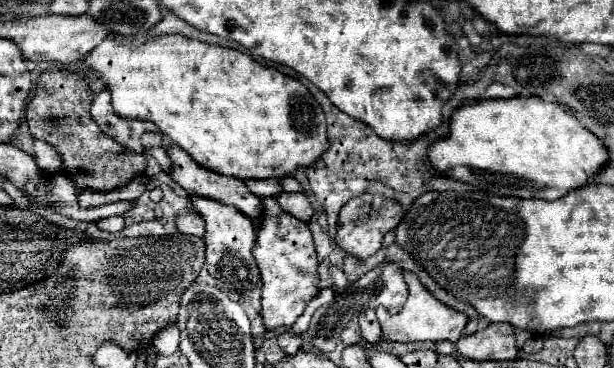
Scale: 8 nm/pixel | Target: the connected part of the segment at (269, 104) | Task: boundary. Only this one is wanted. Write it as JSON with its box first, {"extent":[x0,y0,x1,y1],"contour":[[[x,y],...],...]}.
{"extent":[84,35,328,179],"contour":[[[146,35],[142,41],[134,37],[116,37],[116,39],[104,39],[100,43],[100,47],[92,50],[84,59],[84,63],[96,74],[98,79],[102,79],[106,83],[106,89],[112,95],[112,107],[116,111],[116,115],[126,117],[126,119],[142,119],[142,121],[152,121],[154,125],[158,125],[158,129],[162,133],[166,133],[170,137],[172,143],[176,143],[178,147],[182,147],[192,159],[196,159],[202,167],[218,171],[222,175],[230,175],[230,177],[238,177],[238,179],[280,179],[284,175],[292,175],[294,169],[298,167],[308,167],[310,163],[314,163],[322,151],[326,151],[328,147],[328,135],[326,135],[326,119],[324,113],[318,105],[318,101],[310,95],[310,91],[306,89],[306,85],[302,85],[298,79],[288,77],[284,73],[280,73],[278,69],[272,67],[264,67],[260,63],[256,63],[250,55],[232,49],[232,47],[220,47],[220,45],[210,45],[210,43],[202,43],[196,39],[188,39],[184,35]]]}

